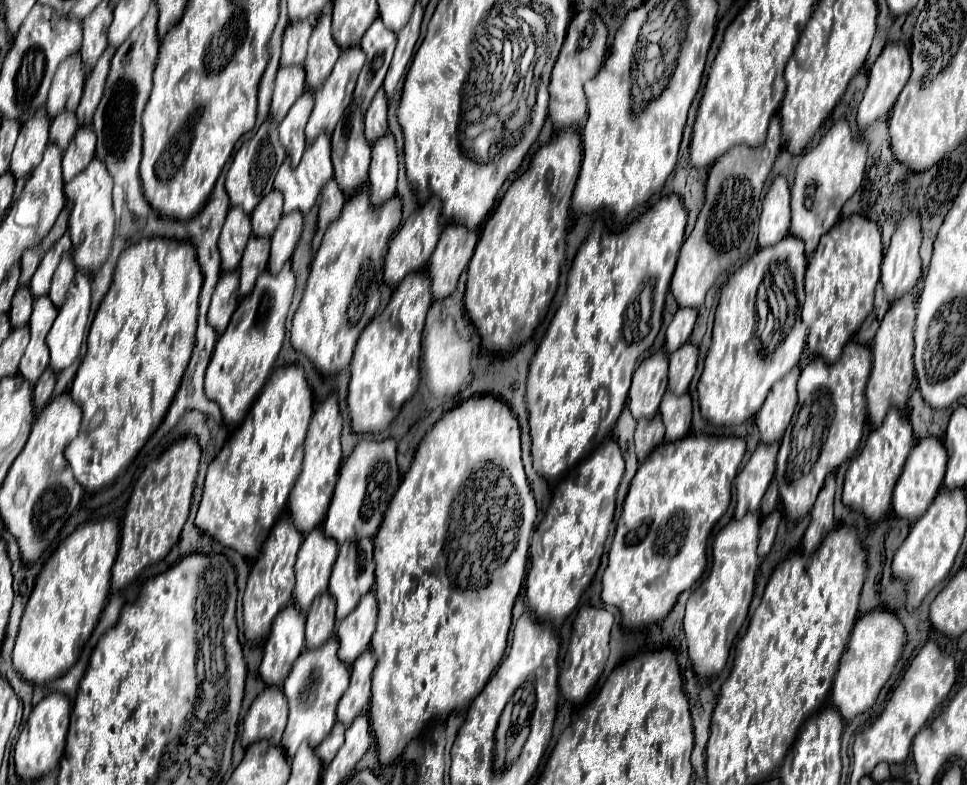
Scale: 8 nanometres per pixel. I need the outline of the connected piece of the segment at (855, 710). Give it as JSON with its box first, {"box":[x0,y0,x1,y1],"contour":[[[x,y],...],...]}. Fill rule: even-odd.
{"box":[833,607,907,719],"contour":[[[877,607],[865,615],[859,617],[855,623],[847,649],[839,661],[839,669],[833,681],[833,703],[839,709],[843,719],[853,719],[859,713],[865,713],[877,699],[879,691],[891,677],[903,649],[907,643],[905,629],[897,615],[887,611],[885,607]]]}

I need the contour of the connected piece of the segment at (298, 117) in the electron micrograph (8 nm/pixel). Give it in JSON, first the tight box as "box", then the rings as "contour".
{"box":[279,89,313,167],"contour":[[[305,89],[301,99],[297,99],[297,103],[289,109],[289,115],[279,125],[281,145],[285,147],[287,155],[291,157],[293,167],[297,167],[297,163],[305,151],[305,145],[307,145],[303,131],[305,131],[311,111],[313,111],[313,93]]]}

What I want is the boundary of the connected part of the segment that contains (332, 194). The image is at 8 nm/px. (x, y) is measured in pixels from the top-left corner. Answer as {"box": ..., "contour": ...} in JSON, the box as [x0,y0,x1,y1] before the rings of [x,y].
{"box":[313,179,345,251],"contour":[[[331,179],[331,183],[327,183],[321,191],[321,207],[319,207],[319,233],[317,237],[313,239],[313,251],[317,251],[319,243],[321,243],[321,237],[327,229],[327,225],[331,221],[335,221],[343,209],[343,203],[345,203],[345,195],[343,191],[337,187],[335,179]]]}

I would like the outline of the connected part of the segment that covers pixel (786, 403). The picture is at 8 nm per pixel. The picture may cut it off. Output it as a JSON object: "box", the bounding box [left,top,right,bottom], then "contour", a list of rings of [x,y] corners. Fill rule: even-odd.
{"box":[755,363,803,443],"contour":[[[803,363],[793,367],[783,379],[779,379],[769,391],[763,407],[755,415],[755,423],[761,431],[763,443],[773,443],[783,437],[793,411],[797,407],[797,379]]]}

